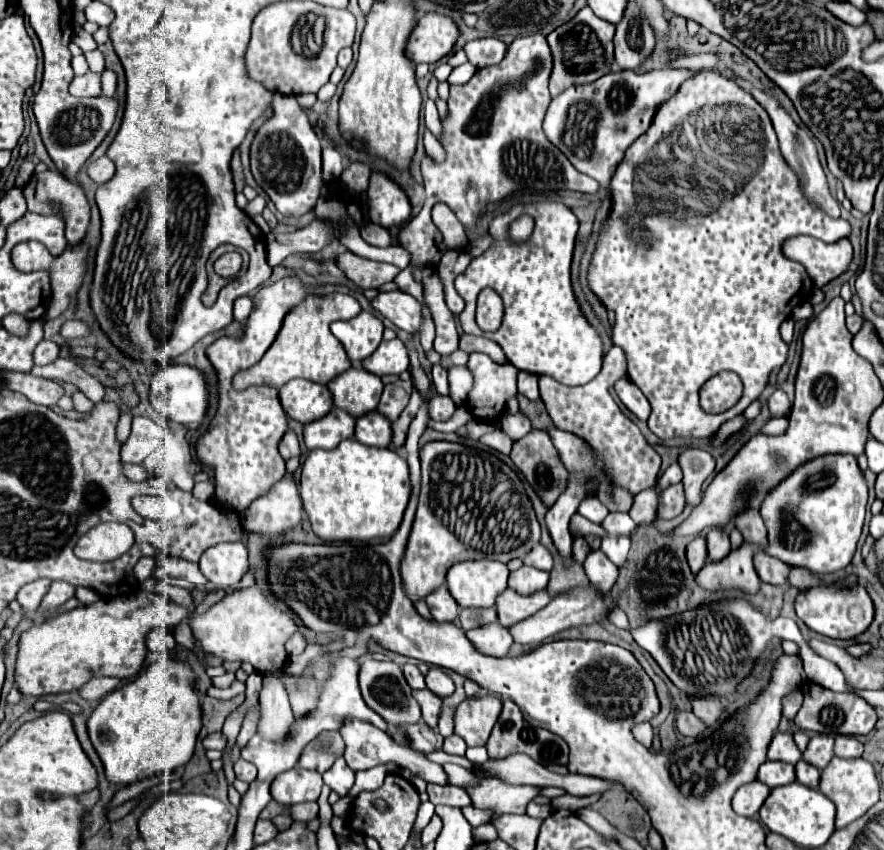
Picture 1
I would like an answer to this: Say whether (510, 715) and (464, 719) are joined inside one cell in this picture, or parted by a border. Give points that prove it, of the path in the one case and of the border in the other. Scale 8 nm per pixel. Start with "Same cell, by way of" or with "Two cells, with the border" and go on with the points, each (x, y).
Two cells, with the border (486, 746), (489, 736), (491, 735), (491, 732), (493, 731), (495, 724), (497, 723), (499, 714), (501, 713), (502, 698)

